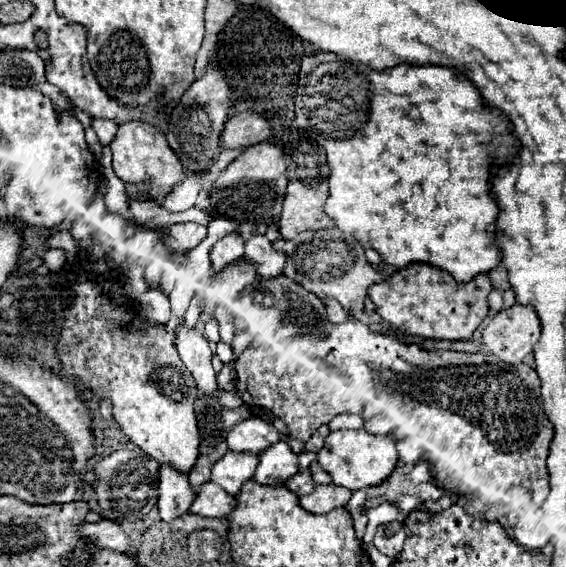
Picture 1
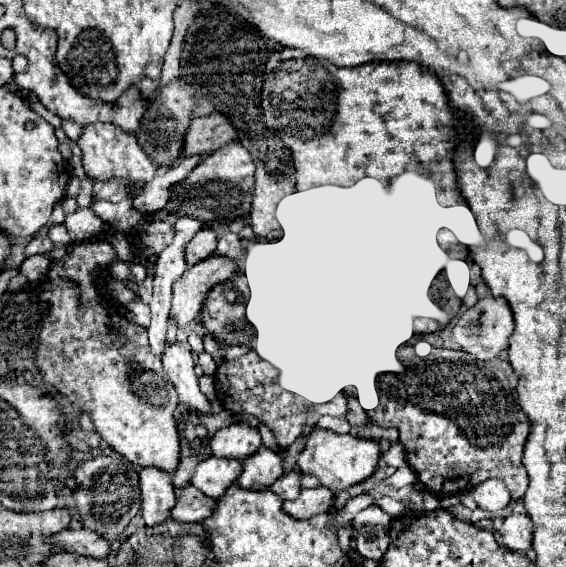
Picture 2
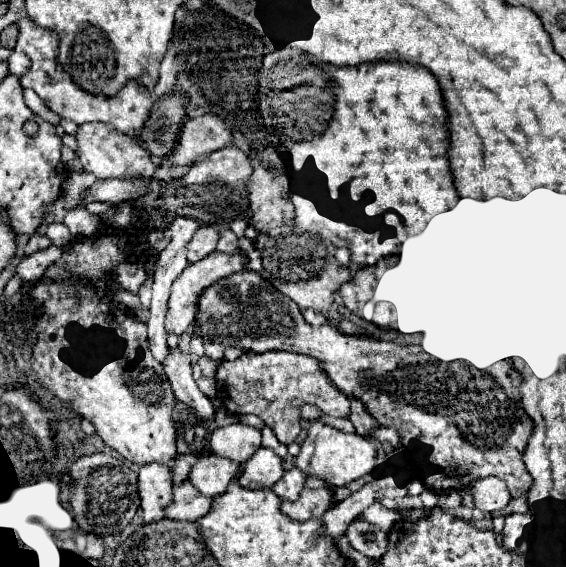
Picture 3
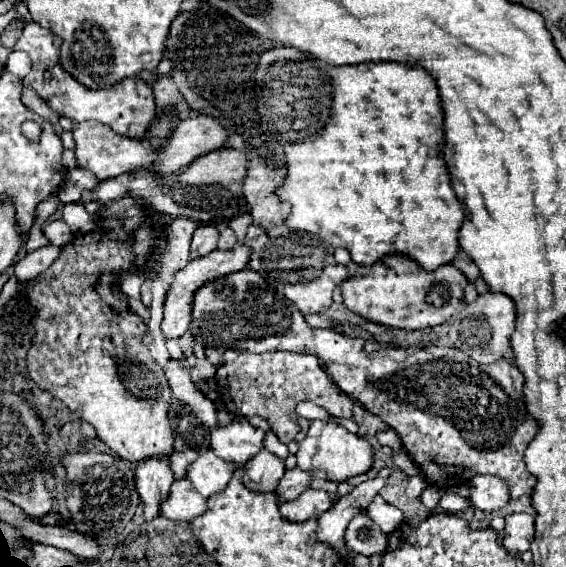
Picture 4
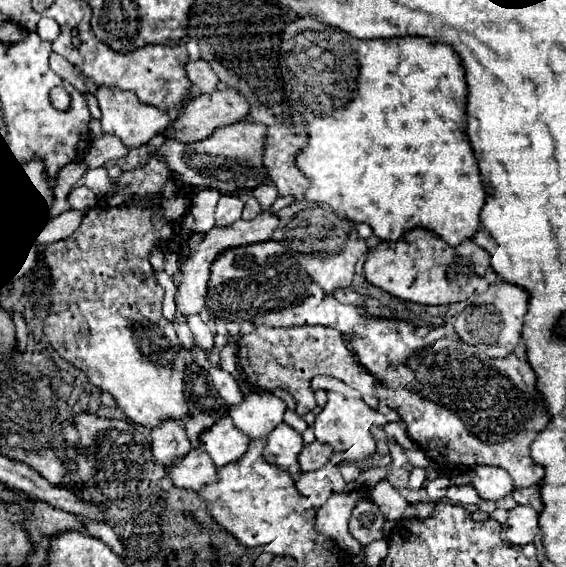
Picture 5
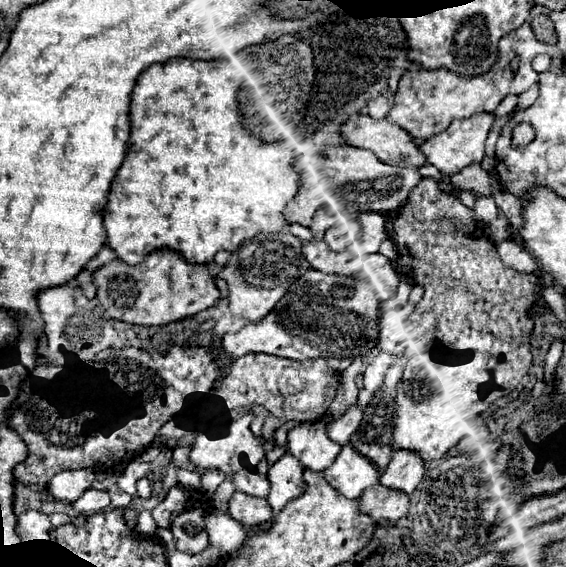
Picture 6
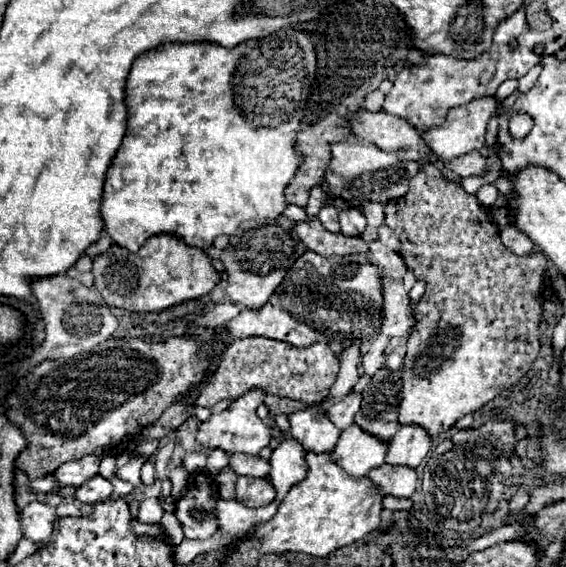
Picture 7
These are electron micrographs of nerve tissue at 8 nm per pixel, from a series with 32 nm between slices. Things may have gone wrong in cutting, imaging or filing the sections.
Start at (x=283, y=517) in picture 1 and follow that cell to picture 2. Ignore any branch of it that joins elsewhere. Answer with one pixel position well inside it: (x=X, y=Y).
(x=249, y=536)

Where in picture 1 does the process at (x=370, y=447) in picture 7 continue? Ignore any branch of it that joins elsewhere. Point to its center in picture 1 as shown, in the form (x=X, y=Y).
(x=231, y=472)

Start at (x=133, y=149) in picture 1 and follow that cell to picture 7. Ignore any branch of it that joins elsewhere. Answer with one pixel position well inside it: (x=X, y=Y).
(x=465, y=131)

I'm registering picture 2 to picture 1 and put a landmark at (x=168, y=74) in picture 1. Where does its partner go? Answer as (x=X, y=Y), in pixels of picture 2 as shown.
(x=137, y=75)

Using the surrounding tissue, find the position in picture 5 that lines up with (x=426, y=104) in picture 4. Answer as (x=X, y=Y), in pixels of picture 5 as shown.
(x=454, y=82)

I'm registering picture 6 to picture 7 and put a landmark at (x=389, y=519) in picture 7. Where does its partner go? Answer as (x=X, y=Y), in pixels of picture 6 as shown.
(x=383, y=539)

